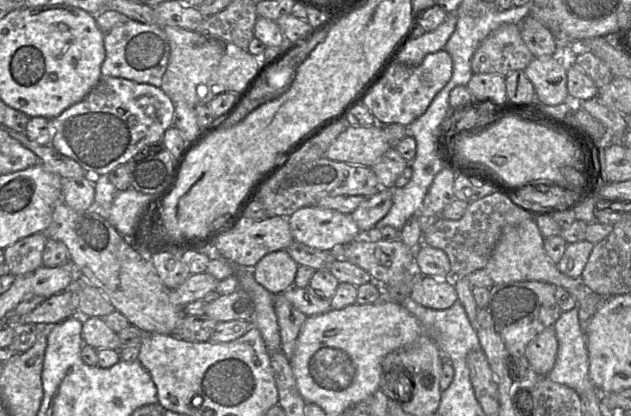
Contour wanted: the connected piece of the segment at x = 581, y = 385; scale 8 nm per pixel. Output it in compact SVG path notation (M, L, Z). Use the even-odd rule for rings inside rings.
M578 307L562 312L553 325L558 352L552 370L546 375L555 383L574 389L578 395L592 387L586 333L580 327Z

